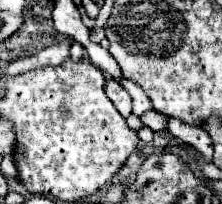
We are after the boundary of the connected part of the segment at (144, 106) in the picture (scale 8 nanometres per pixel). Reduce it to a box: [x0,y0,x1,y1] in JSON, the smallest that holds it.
[120,76,152,117]

